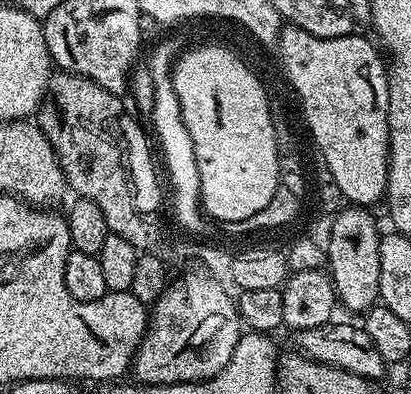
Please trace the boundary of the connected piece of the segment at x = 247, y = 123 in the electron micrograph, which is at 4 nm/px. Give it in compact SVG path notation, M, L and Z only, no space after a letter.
M198 45L190 50L187 48L174 62L173 78L184 127L188 129L192 146L195 147L205 216L235 223L264 211L264 207L270 205L275 162L265 102L259 88L263 78L254 74L232 50L225 49L222 45Z

